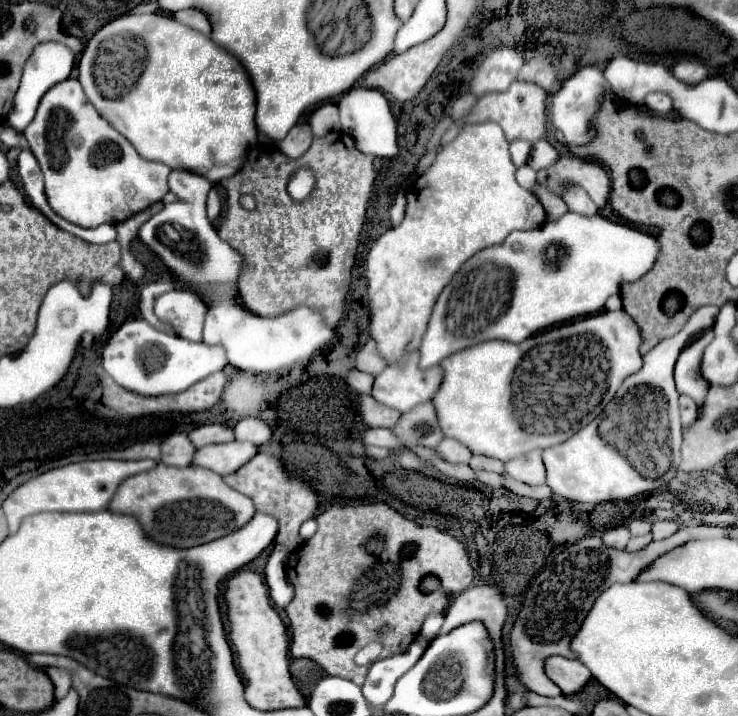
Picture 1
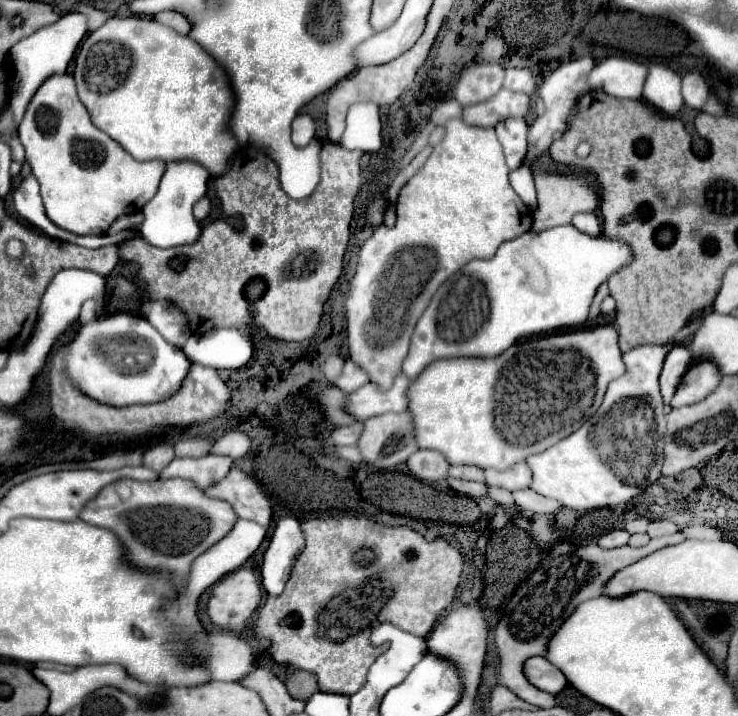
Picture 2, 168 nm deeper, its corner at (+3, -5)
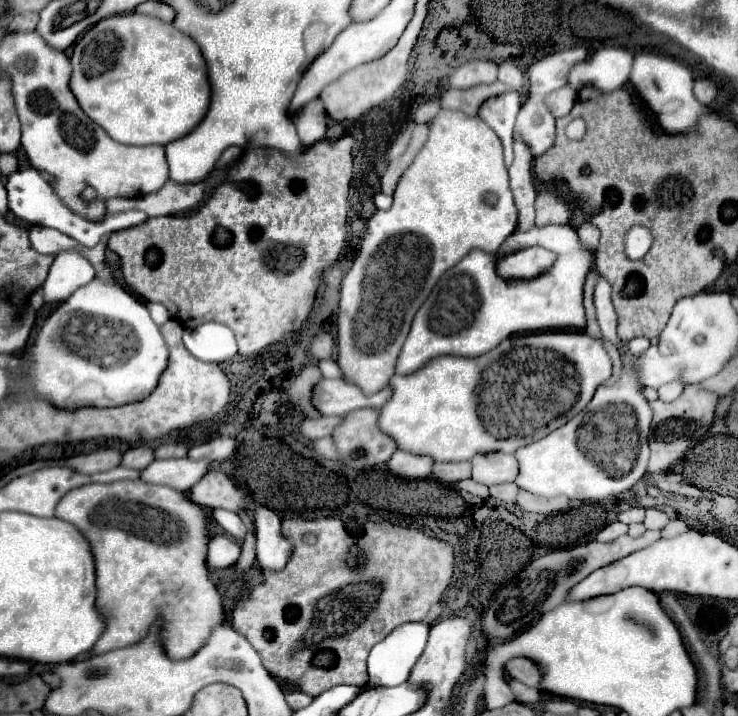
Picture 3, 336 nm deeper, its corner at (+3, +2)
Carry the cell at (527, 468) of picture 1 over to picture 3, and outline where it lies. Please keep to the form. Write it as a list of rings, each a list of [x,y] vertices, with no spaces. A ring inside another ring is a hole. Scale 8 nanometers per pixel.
[[[491,452],[471,458],[471,478],[479,484],[493,486],[513,482],[517,476],[517,460],[513,454]]]

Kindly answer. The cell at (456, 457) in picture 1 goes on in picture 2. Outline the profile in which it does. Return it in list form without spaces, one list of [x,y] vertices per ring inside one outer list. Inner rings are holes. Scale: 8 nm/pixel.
[[[421,449],[417,453],[413,453],[407,459],[407,467],[411,469],[411,473],[425,481],[425,483],[435,483],[439,479],[445,479],[449,473],[451,463],[445,459],[445,455],[441,455],[439,451],[431,451],[431,449]]]

